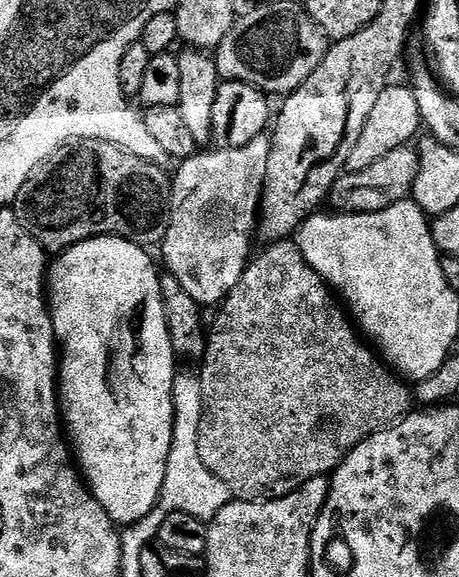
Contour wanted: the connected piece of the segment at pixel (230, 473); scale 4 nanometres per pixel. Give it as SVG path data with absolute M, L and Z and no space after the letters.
M276 241L265 247L268 248L261 255L259 252L249 262L247 269L242 273L242 281L238 281L238 285L234 285L234 289L224 299L219 310L215 312L215 314L217 313L216 320L213 323L211 320L210 330L207 332L208 348L199 364L201 367L198 368L204 398L202 425L198 429L198 453L202 456L206 469L210 469L210 473L214 473L214 477L218 477L218 481L225 483L232 490L236 499L245 499L251 503L265 499L281 499L291 491L296 491L302 485L306 485L306 481L310 481L314 477L331 476L341 461L362 440L382 429L393 427L414 407L414 395L409 384L395 371L385 366L379 354L361 338L353 320L349 318L345 308L338 302L337 296L333 294L324 279L318 277L318 273L314 273L314 269L310 269L306 257L302 257L295 242Z

